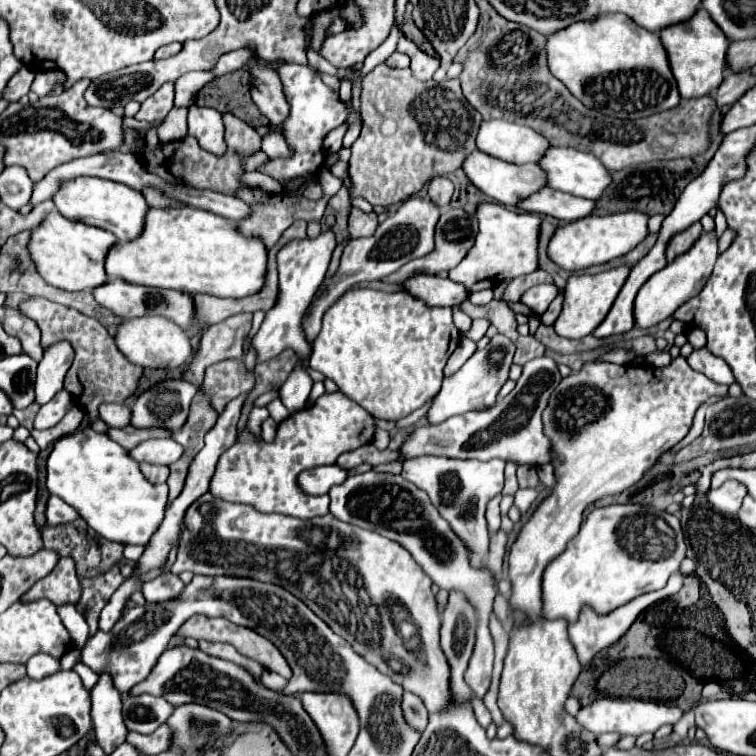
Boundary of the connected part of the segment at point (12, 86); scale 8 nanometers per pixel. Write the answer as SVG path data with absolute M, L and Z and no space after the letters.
M22 67L10 81L8 81L8 89L4 93L4 99L8 101L18 101L22 95L26 95L30 91L30 85L32 85L32 79L34 79L34 73L28 71L26 67Z

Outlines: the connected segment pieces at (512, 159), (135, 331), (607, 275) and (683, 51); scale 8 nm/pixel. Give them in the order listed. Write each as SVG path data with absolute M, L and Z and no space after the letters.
M502 119L484 121L476 143L482 153L508 163L540 163L540 157L552 147L550 141L532 127Z
M138 317L122 321L116 335L118 349L136 365L144 369L178 369L192 357L192 345L188 333L184 333L176 323L164 317Z
M616 267L616 269L596 273L596 275L572 275L566 283L566 289L564 289L562 313L554 323L556 333L566 339L582 339L582 337L594 333L594 329L608 315L626 277L628 277L628 267Z
M698 9L698 13L682 25L672 25L670 29L664 29L660 37L668 51L670 67L678 81L680 95L684 99L706 97L720 87L720 81L722 81L724 73L728 71L726 49L728 49L730 41L728 41L728 37L724 37L724 31L710 19L706 9Z

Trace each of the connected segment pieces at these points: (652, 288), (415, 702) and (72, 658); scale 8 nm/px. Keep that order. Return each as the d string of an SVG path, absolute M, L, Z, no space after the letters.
M702 233L702 237L694 243L694 247L690 251L686 251L684 255L678 255L676 261L668 263L664 269L660 269L658 273L654 273L638 291L636 295L636 303L634 303L634 319L636 319L636 327L640 329L650 329L654 325L658 325L660 321L672 317L672 313L684 305L688 299L696 297L702 287L706 285L714 263L716 263L716 235L712 233Z
M404 693L402 713L404 713L404 719L408 721L408 725L412 729L416 729L418 733L422 733L424 727L428 725L428 709L422 705L420 697L416 697L412 693Z
M70 649L70 651L62 657L62 661L60 661L60 669L62 669L62 671L72 669L78 659L80 659L80 649Z

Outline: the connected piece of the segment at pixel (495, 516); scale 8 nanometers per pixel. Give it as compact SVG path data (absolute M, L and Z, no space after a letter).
M496 495L490 503L488 503L488 509L486 509L486 519L488 519L488 527L490 527L490 533L496 533L500 529L500 499L502 495Z

